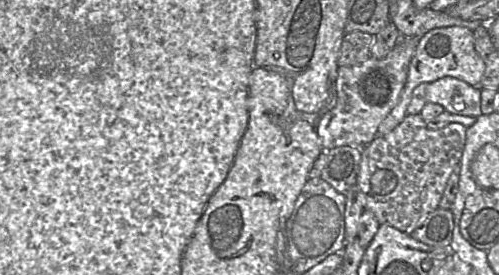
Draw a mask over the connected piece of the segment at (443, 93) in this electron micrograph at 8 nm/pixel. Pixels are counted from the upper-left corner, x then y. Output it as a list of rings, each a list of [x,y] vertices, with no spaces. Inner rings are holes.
[[[443,77],[428,83],[426,102],[441,105],[454,115],[479,117],[481,112],[481,86],[473,87],[453,78]]]

